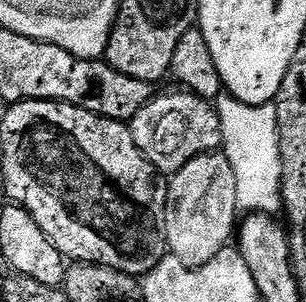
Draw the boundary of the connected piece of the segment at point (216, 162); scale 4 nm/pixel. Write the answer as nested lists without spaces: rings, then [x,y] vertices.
[[[221,152],[200,153],[184,163],[169,178],[170,198],[164,203],[164,241],[170,244],[169,252],[186,263],[201,263],[212,259],[221,249],[231,244],[240,221],[240,210],[236,199],[236,175]]]

